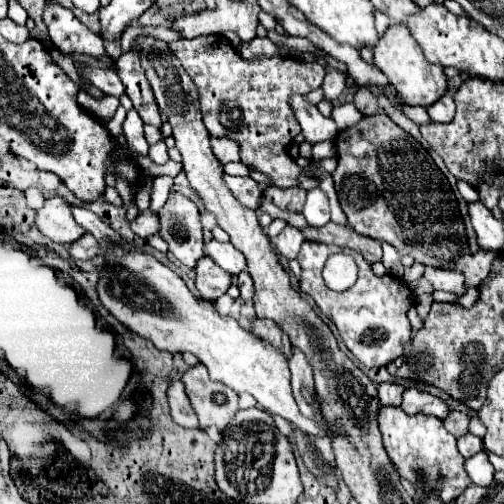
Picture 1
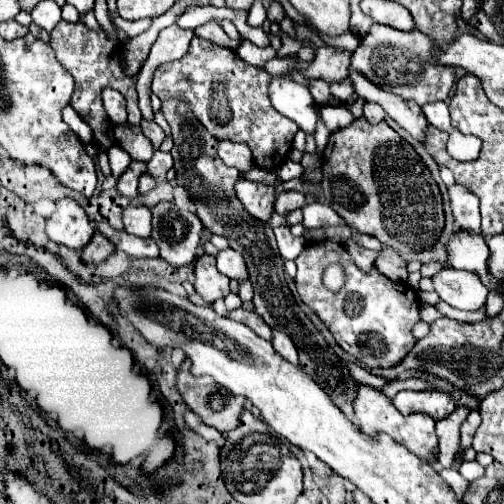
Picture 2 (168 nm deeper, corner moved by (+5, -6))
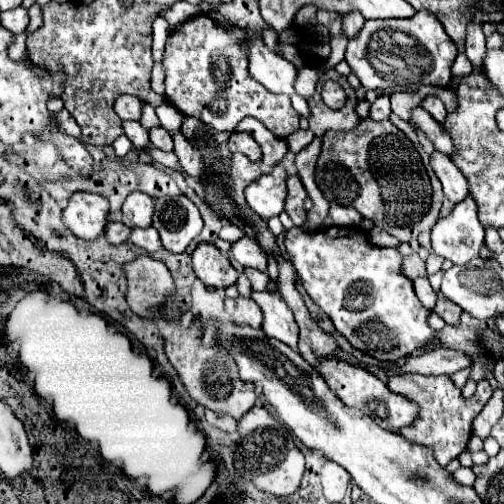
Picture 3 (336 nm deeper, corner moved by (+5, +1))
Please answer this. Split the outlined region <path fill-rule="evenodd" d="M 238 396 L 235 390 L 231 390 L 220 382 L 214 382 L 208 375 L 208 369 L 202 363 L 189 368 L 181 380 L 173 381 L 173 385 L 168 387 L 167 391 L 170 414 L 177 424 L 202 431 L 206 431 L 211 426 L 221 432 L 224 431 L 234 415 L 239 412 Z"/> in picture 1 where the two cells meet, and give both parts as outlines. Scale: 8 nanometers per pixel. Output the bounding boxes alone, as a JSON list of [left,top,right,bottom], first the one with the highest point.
[[181,363,239,431],[167,381,199,429]]

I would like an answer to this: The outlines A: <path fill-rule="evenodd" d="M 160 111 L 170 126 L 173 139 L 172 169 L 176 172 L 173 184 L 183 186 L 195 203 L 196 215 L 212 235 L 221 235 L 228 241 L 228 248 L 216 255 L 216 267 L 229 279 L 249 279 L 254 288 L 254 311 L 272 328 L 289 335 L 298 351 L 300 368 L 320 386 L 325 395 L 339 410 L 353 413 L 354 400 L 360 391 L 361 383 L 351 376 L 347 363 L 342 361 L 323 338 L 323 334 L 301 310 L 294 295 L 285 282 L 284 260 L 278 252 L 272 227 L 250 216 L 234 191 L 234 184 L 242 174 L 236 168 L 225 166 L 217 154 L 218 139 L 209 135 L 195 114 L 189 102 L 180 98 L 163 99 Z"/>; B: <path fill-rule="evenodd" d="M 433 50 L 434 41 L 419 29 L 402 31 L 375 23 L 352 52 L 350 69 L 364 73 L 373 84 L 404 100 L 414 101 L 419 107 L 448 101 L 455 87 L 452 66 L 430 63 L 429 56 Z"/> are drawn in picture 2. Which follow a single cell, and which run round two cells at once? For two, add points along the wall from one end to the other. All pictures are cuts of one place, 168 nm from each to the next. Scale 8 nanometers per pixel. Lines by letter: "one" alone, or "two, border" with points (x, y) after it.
A: two, border (228, 247), (230, 246), (241, 254), (248, 278)
B: one

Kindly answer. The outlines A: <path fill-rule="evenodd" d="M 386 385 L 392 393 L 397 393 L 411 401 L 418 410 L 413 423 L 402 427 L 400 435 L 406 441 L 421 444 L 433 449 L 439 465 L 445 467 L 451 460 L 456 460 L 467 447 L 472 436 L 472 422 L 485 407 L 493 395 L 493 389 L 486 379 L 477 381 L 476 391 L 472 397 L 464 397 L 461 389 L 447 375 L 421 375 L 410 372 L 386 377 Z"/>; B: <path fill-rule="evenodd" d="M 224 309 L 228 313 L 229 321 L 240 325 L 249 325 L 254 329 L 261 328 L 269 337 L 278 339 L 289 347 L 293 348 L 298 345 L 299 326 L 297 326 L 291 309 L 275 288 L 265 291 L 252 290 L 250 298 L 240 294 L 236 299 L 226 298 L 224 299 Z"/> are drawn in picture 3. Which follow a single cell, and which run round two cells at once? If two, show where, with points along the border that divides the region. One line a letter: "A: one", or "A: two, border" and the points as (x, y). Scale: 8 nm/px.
A: one
B: two, border (249, 298), (260, 308), (262, 313), (260, 327)

